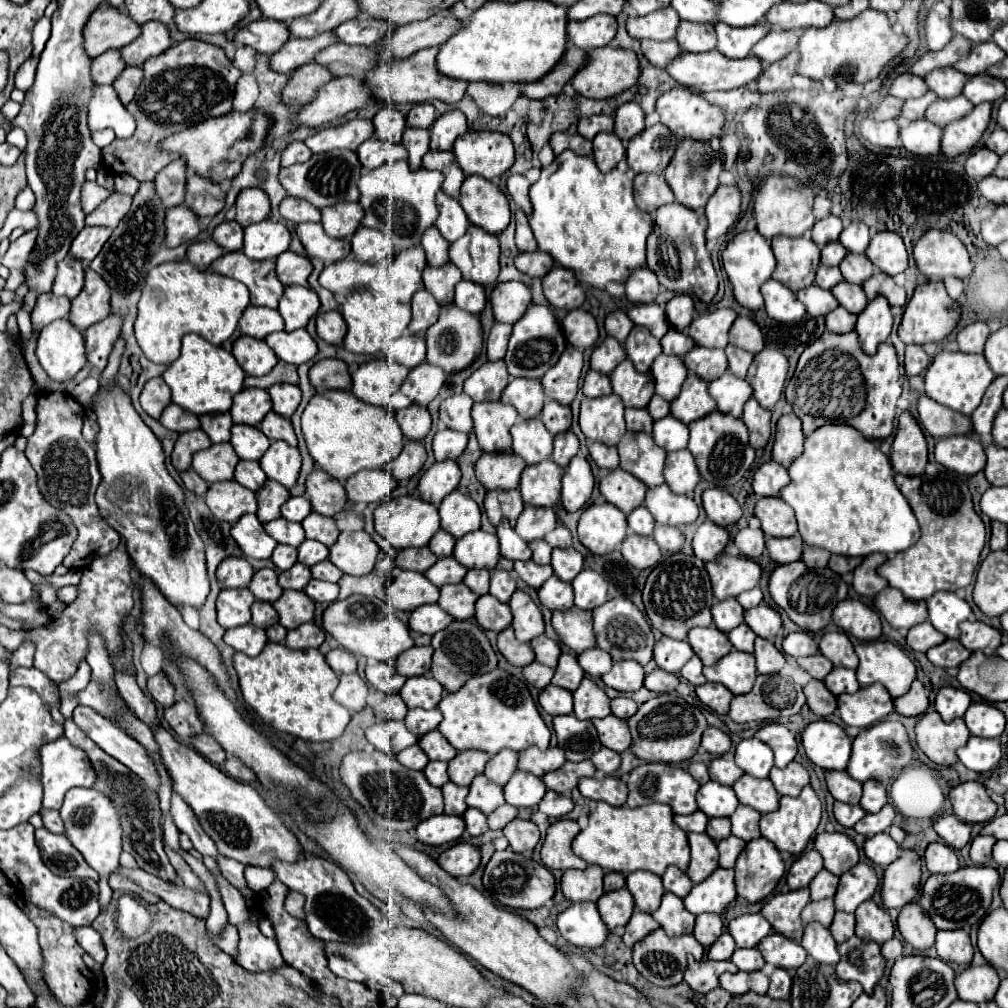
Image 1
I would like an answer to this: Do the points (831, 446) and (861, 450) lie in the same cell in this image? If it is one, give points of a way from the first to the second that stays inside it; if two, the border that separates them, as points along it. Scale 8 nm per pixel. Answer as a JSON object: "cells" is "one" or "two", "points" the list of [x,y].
{"cells":"one","points":[[847,456]]}

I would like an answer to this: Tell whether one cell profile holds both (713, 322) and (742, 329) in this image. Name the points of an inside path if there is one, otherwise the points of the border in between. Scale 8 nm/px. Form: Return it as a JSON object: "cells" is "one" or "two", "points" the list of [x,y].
{"cells":"two","points":[[729,344],[729,332],[731,326],[734,324],[734,321],[736,320],[736,317],[739,313]]}

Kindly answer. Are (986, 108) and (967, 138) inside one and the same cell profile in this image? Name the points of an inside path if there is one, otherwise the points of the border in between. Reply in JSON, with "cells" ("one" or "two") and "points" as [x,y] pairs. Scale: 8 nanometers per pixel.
{"cells":"one","points":[[968,124]]}

